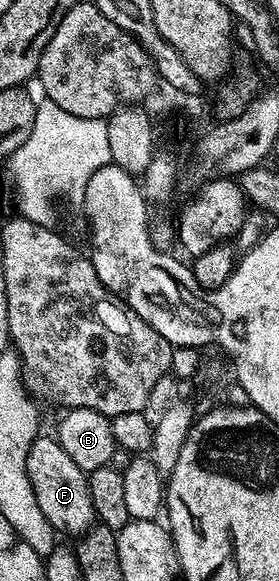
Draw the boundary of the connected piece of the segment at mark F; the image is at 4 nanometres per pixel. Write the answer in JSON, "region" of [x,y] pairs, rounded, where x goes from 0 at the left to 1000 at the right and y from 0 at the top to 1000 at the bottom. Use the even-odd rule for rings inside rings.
{"region":[[[136,747],[97,783],[97,818],[125,842],[125,855],[140,862],[140,876],[154,876],[154,890],[183,897],[190,912],[222,923],[287,924],[315,917],[351,898],[341,869],[326,859],[319,819],[240,787],[215,762],[186,747]]]}

